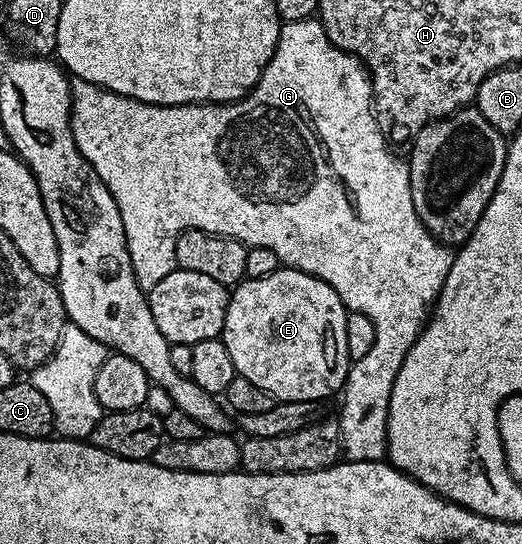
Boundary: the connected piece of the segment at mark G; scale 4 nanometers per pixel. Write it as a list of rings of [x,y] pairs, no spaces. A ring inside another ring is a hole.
[[[318,18],[309,20],[289,20],[286,21],[279,29],[279,37],[277,38],[277,46],[273,58],[269,58],[269,62],[265,66],[265,70],[261,74],[261,78],[255,84],[254,90],[243,97],[242,100],[233,100],[229,104],[178,104],[177,106],[161,106],[160,104],[146,104],[145,102],[137,102],[128,96],[122,96],[116,92],[105,90],[96,84],[90,84],[84,80],[75,80],[71,85],[71,129],[73,130],[73,138],[77,142],[77,150],[81,150],[81,154],[86,158],[93,170],[97,170],[97,174],[101,178],[101,182],[105,182],[105,186],[109,190],[109,194],[113,194],[113,202],[117,202],[117,210],[121,210],[121,222],[125,226],[125,238],[127,239],[127,249],[129,250],[129,258],[133,262],[133,270],[137,282],[145,290],[150,290],[153,286],[157,286],[157,282],[161,282],[161,278],[165,278],[165,274],[169,274],[173,270],[173,261],[175,259],[175,243],[182,232],[187,232],[190,228],[196,228],[202,232],[212,232],[218,236],[228,236],[234,240],[240,240],[242,244],[246,244],[248,248],[256,248],[257,246],[265,246],[269,250],[273,250],[273,254],[277,254],[280,265],[296,268],[302,272],[308,272],[311,276],[316,276],[321,282],[325,282],[331,289],[339,295],[343,307],[348,312],[360,312],[365,314],[365,318],[369,318],[369,322],[373,322],[373,326],[377,330],[377,339],[373,341],[373,347],[369,349],[369,354],[365,354],[365,358],[354,361],[347,369],[347,380],[341,389],[341,397],[343,396],[343,405],[339,408],[337,419],[339,421],[339,429],[341,430],[341,442],[343,443],[342,455],[347,460],[356,460],[357,462],[373,462],[374,460],[383,460],[387,454],[387,419],[389,418],[389,394],[393,390],[393,382],[397,378],[397,370],[401,370],[401,362],[405,358],[405,354],[411,351],[413,342],[417,342],[417,338],[423,333],[423,325],[429,319],[429,313],[432,311],[433,305],[439,299],[439,292],[445,286],[445,278],[449,278],[449,270],[455,261],[452,249],[443,241],[438,240],[433,233],[427,231],[427,227],[421,222],[421,218],[417,218],[417,210],[413,206],[413,194],[411,193],[411,183],[409,182],[409,170],[407,169],[407,160],[399,157],[397,153],[390,152],[388,141],[383,135],[383,131],[379,128],[379,117],[375,114],[373,107],[373,93],[371,90],[371,78],[367,74],[363,63],[359,61],[351,52],[341,50],[337,46],[333,46],[333,42],[329,42],[329,34],[325,34],[323,23]]]

